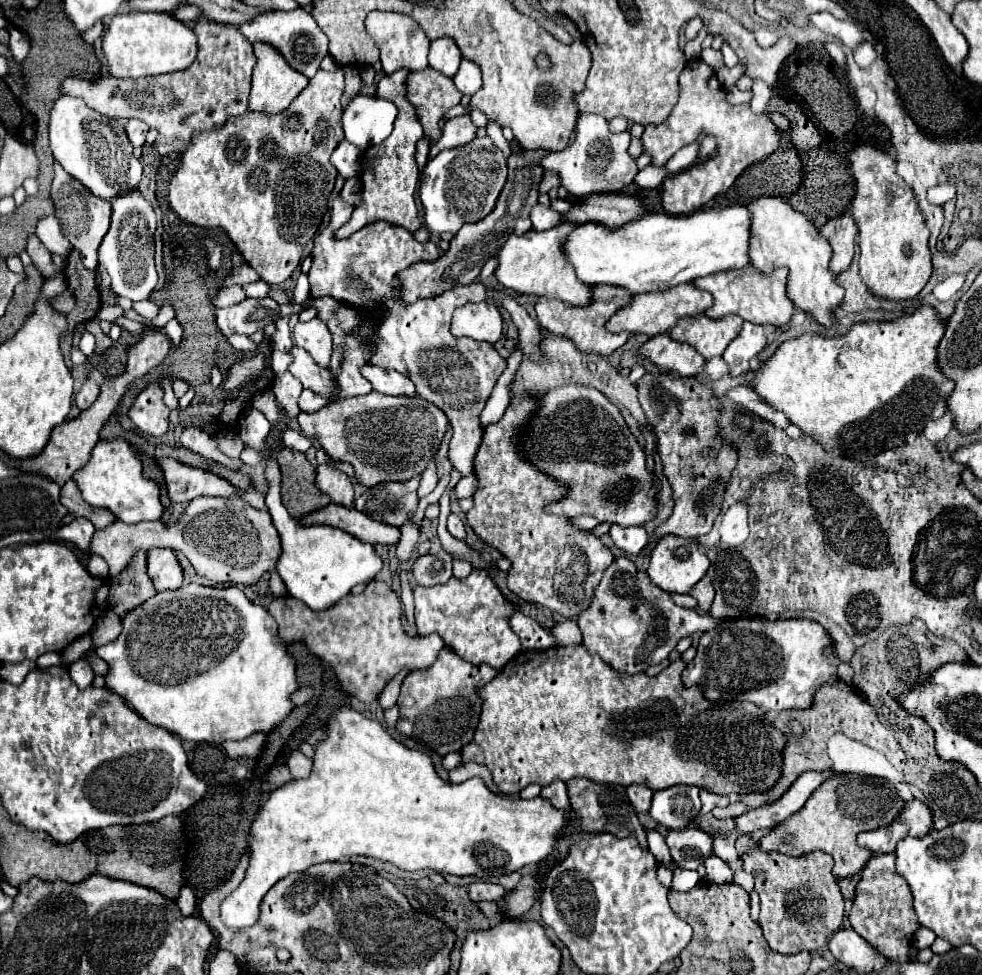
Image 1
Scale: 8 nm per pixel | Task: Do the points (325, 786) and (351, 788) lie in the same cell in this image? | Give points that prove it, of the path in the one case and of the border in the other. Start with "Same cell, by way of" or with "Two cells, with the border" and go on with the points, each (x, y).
Same cell, by way of (338, 781)

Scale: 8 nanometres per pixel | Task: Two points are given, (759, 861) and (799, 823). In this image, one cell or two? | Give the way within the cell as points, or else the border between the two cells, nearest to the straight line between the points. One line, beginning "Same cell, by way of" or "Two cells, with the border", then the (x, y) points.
Two cells, with the border (757, 844), (767, 853), (775, 852), (793, 857), (806, 855), (814, 850), (826, 852), (826, 854), (833, 858), (833, 873), (837, 878)

